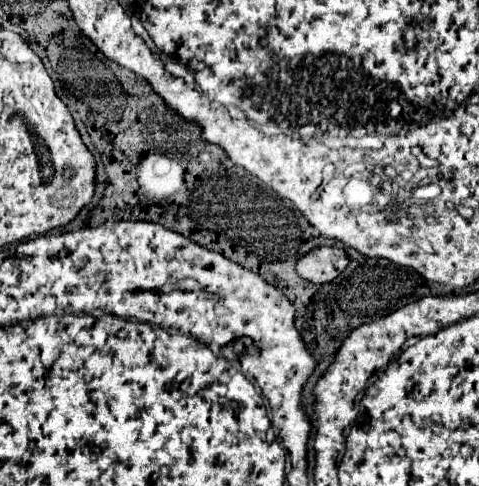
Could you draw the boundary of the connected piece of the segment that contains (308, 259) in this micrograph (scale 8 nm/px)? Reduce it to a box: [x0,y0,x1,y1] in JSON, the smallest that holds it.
[297,247,349,283]

